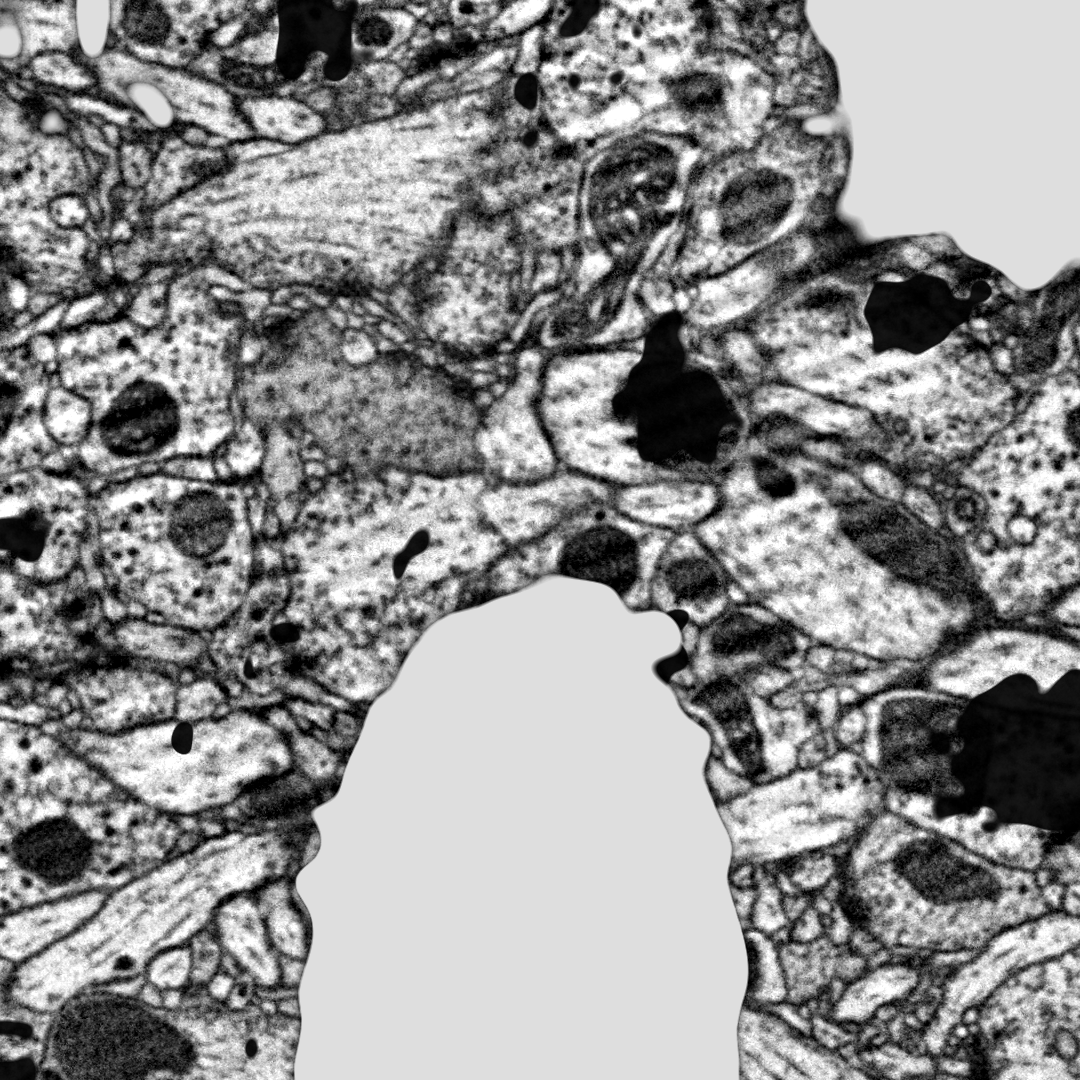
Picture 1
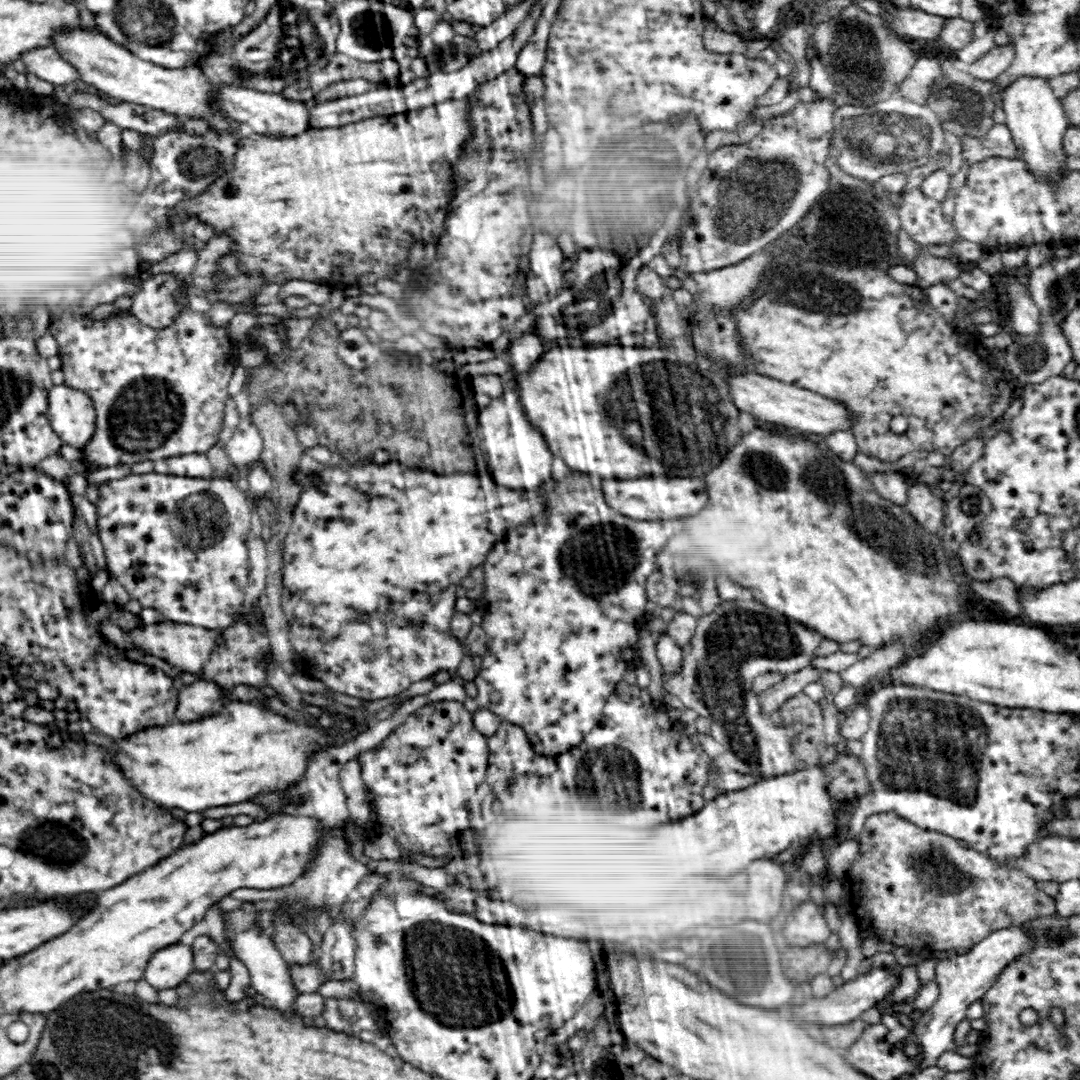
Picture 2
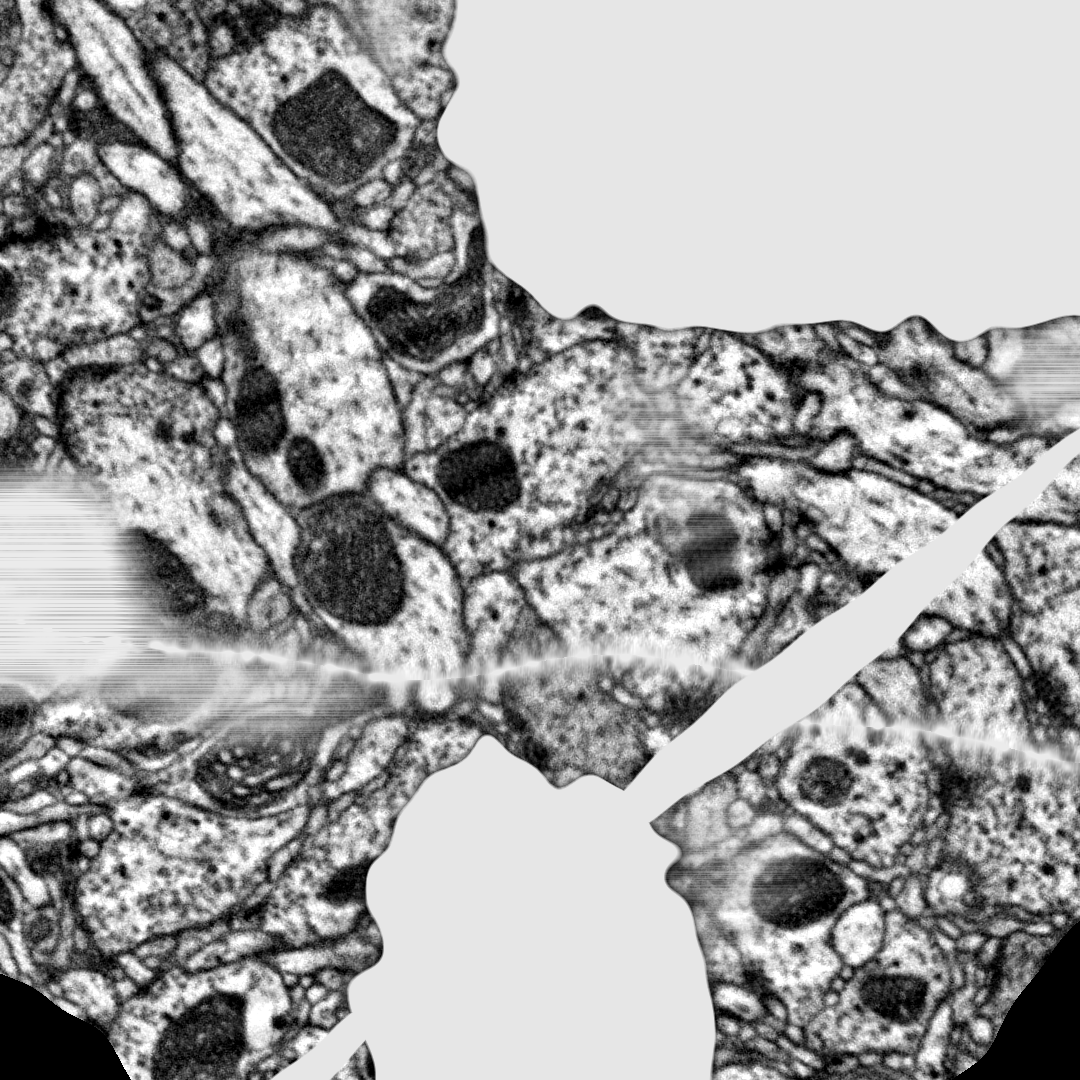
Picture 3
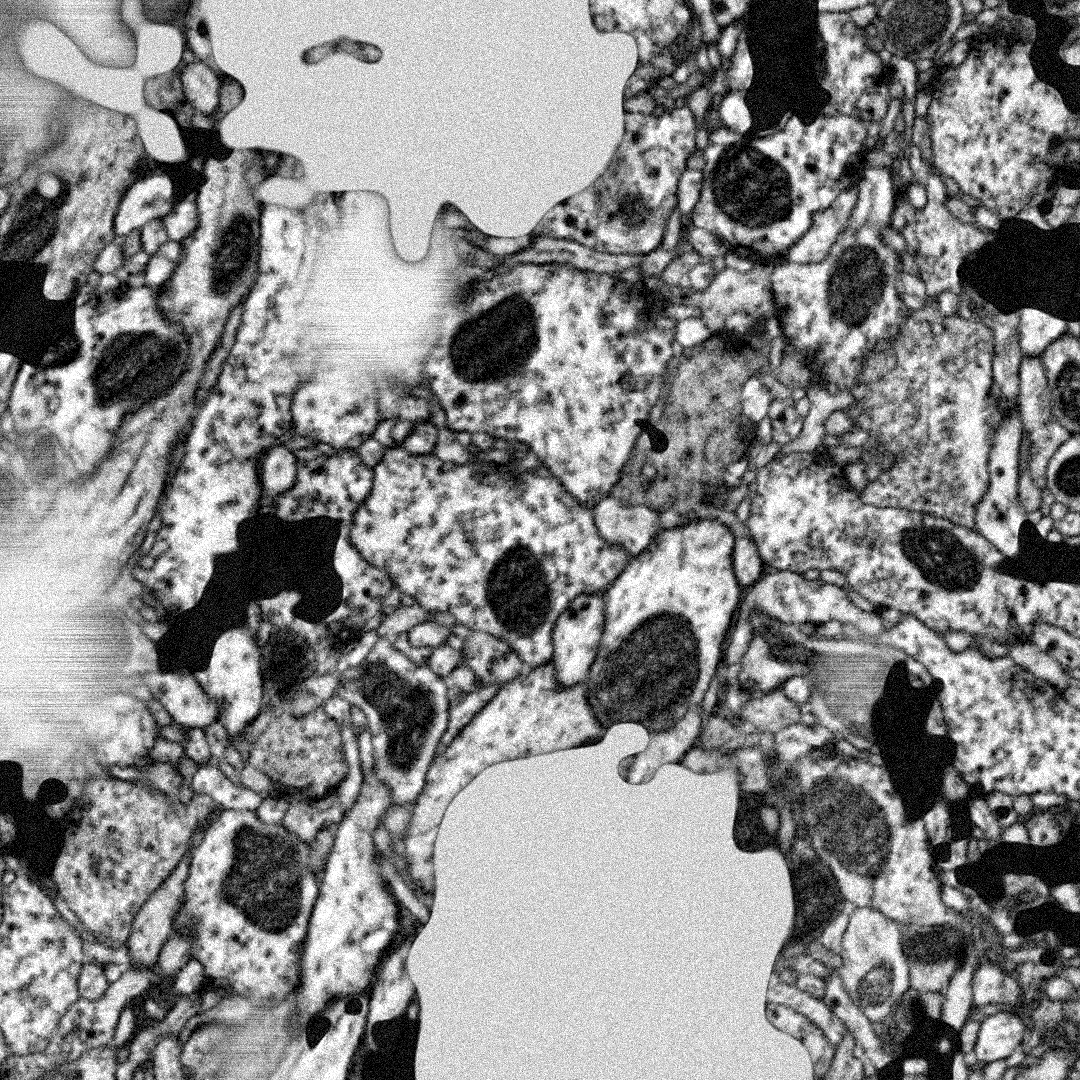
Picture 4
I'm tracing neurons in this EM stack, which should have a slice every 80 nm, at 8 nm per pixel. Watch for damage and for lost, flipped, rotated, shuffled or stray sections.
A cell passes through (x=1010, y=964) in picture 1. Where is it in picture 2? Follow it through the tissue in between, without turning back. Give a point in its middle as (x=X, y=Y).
(x=967, y=978)

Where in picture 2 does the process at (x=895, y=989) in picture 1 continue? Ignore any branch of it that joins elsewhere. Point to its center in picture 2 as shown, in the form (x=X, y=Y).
(x=854, y=998)

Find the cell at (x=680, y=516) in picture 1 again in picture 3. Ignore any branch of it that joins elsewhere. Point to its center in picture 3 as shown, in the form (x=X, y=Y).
(x=416, y=506)

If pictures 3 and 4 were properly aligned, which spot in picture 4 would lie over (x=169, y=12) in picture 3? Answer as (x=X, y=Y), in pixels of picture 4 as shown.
(x=224, y=1073)

